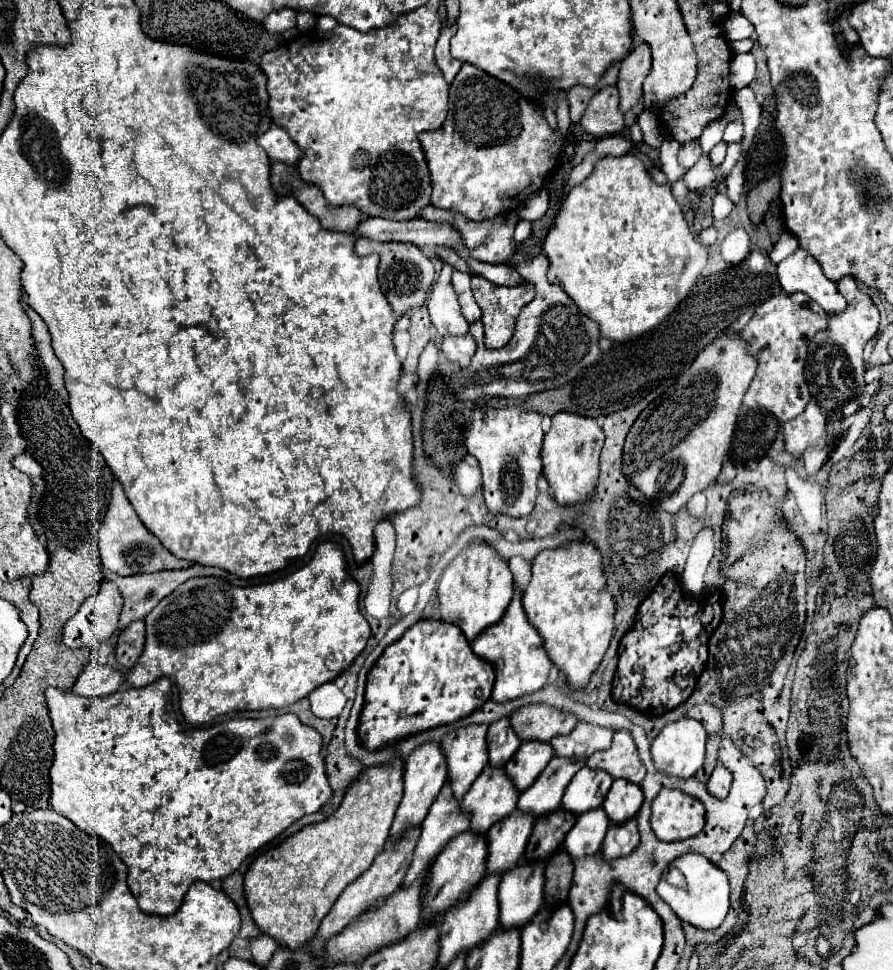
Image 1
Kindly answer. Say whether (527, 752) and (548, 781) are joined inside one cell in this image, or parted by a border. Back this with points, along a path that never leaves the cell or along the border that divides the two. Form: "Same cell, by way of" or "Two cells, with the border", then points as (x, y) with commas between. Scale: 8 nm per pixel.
Two cells, with the border (521, 794), (536, 782), (536, 779), (538, 779), (553, 758)

